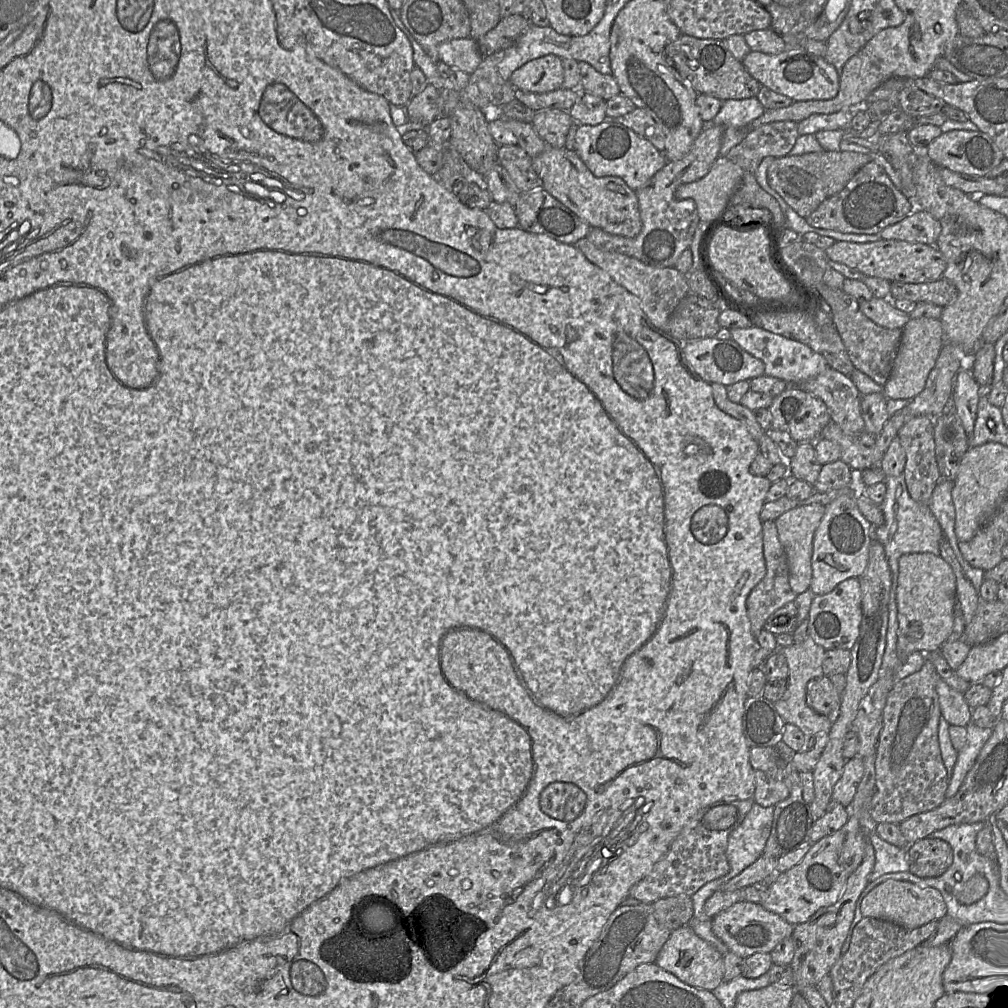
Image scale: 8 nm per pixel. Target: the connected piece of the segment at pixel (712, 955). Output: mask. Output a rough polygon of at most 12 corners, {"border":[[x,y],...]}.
{"border":[[689,924],[655,964],[696,988],[724,981],[723,955]]}

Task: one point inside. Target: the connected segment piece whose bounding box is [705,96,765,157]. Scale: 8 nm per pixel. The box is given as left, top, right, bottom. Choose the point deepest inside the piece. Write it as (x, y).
(735, 115)

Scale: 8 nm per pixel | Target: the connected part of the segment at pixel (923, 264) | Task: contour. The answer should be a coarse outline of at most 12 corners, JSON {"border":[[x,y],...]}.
{"border":[[835,241],[829,259],[889,282],[943,278],[935,245]]}

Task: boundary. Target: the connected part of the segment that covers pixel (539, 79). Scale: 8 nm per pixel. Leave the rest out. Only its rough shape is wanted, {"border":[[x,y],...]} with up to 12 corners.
{"border":[[546,55],[516,69],[509,82],[522,91],[562,88],[562,59]]}

